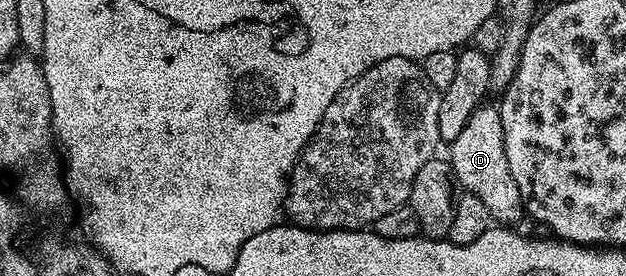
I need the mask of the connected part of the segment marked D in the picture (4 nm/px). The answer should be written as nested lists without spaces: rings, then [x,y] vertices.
[[[482,105],[475,109],[475,113],[471,113],[463,133],[459,133],[459,137],[455,137],[448,148],[447,159],[453,166],[456,182],[468,194],[479,197],[479,201],[487,205],[487,213],[491,213],[493,220],[501,225],[513,225],[523,215],[521,194],[519,185],[515,185],[515,177],[511,177],[511,169],[507,166],[501,112],[496,106],[489,106]]]

